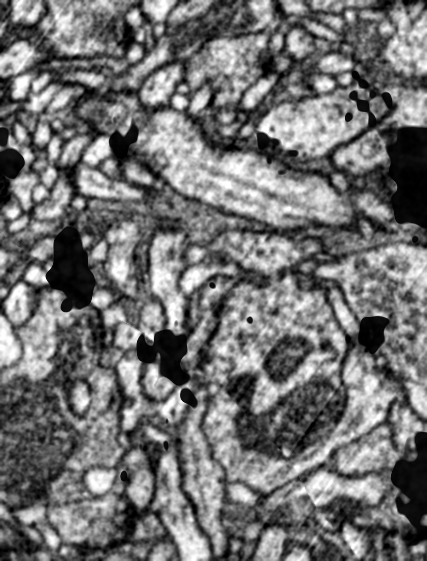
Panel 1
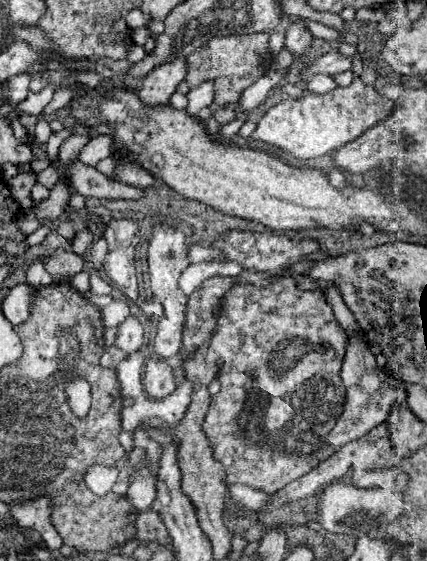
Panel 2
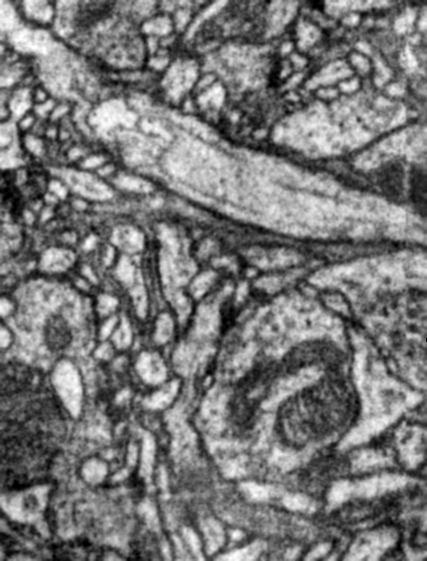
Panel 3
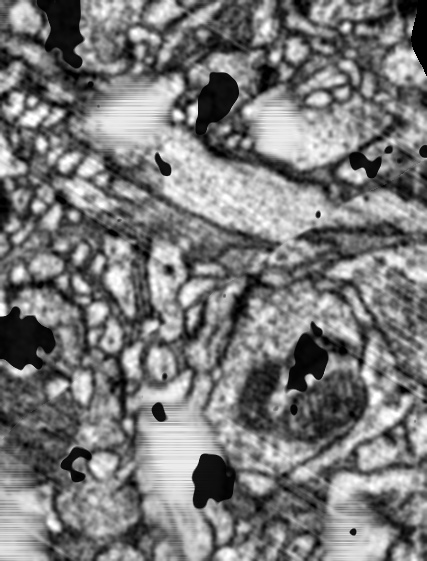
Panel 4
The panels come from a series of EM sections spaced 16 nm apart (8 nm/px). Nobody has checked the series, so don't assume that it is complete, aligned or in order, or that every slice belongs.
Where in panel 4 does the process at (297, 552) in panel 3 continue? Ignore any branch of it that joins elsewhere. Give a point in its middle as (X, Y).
(301, 548)

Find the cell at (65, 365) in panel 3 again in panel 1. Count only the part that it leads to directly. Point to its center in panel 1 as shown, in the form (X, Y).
(79, 392)

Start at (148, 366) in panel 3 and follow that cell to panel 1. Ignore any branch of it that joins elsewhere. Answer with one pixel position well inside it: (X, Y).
(158, 385)

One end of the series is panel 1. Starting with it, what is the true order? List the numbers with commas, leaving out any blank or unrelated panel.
1, 2, 4, 3

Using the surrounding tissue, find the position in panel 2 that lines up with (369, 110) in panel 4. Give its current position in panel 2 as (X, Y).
(371, 95)

